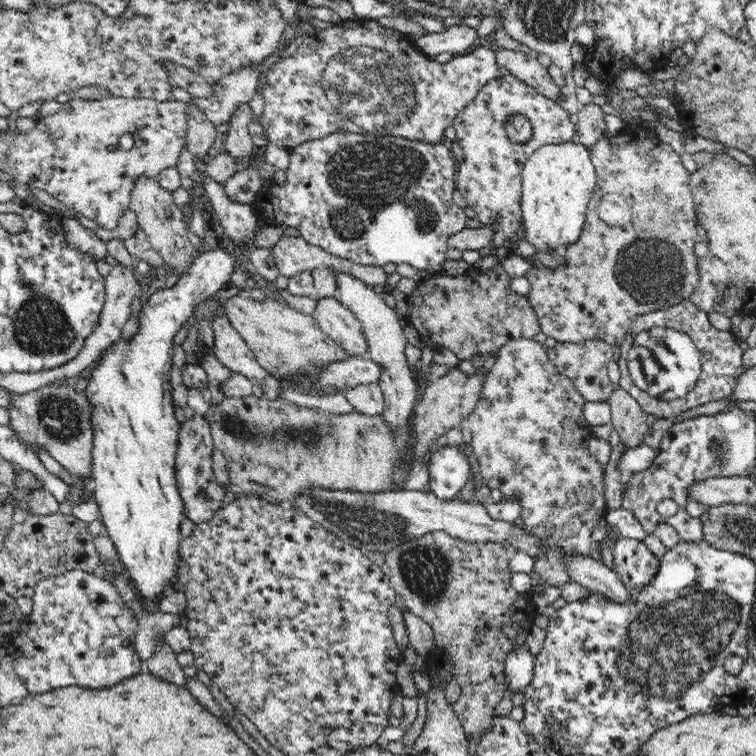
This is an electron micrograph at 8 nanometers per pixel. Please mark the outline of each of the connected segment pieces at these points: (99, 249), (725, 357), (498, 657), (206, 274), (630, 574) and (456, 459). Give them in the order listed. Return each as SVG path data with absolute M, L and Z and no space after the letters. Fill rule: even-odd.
M62 217L61 225L70 247L90 255L94 260L105 260L105 256L108 254L106 242L102 241L95 231L84 227L74 217Z
M690 300L682 301L680 304L674 306L668 306L664 310L655 310L654 312L641 314L631 326L632 328L627 330L625 334L628 338L634 338L636 334L654 327L673 328L690 336L693 343L698 347L698 351L700 351L701 373L698 382L694 386L694 390L691 390L682 398L677 398L676 401L665 401L654 398L638 388L629 373L630 368L628 368L627 364L628 353L624 352L622 358L619 358L617 361L617 364L620 364L621 370L618 385L640 403L645 413L653 414L658 419L672 418L672 416L678 416L678 414L690 410L690 408L702 406L706 402L712 402L712 400L720 401L723 398L728 398L734 392L739 378L745 372L745 368L742 366L743 351L740 349L739 342L735 340L734 336L731 336L730 332L714 328L709 321L707 313L700 310Z
M436 531L424 534L424 536L420 536L418 538L412 538L412 540L408 540L406 543L402 544L402 546L386 552L385 562L382 564L382 566L380 566L383 572L386 573L386 576L388 576L388 579L390 579L390 586L394 589L394 591L396 591L396 596L403 598L405 611L422 618L422 620L424 620L424 622L426 622L431 627L431 629L434 630L434 643L436 643L434 652L428 657L422 658L420 660L420 665L424 668L424 670L428 671L428 674L431 678L431 684L434 684L434 687L444 687L444 684L447 684L447 682L452 679L451 675L453 674L453 676L455 676L456 682L460 685L461 693L458 697L458 700L456 700L456 702L453 704L453 709L456 717L460 720L460 725L462 725L462 728L464 729L466 739L479 739L484 734L484 732L488 730L492 719L495 717L494 708L500 702L500 700L502 700L502 696L504 696L505 660L508 656L508 653L517 644L515 639L506 638L506 636L502 634L503 627L517 624L518 628L520 628L519 631L528 633L530 632L530 628L533 628L535 620L539 614L536 611L534 604L531 603L529 595L524 594L524 596L520 596L510 583L510 577L512 574L510 574L510 568L508 566L511 557L512 552L504 549L501 544L490 541L487 543L470 542L453 537L444 531Z
M216 247L213 250L206 251L201 253L200 256L195 258L195 262L192 262L192 266L188 268L186 274L180 275L178 282L171 288L160 289L156 291L150 298L148 302L143 304L141 311L139 312L139 329L137 335L132 337L129 341L118 340L114 342L112 346L108 346L95 361L99 361L99 365L91 372L88 377L91 377L89 383L87 384L87 389L84 390L86 397L90 399L90 405L92 405L92 416L90 416L90 421L92 421L92 429L94 429L94 440L92 440L92 477L94 478L94 491L93 496L96 499L96 504L100 509L99 521L106 527L107 534L111 538L111 541L114 543L116 553L119 555L119 561L122 562L123 568L127 570L129 578L133 579L133 586L135 591L141 598L160 598L162 599L166 590L170 590L172 584L175 583L176 574L178 574L178 567L180 561L180 525L182 520L185 518L185 507L183 506L183 501L180 495L180 490L178 489L177 482L175 480L175 458L177 452L177 445L179 442L179 430L180 423L176 420L174 415L174 406L172 402L172 388L170 386L170 368L172 366L172 357L174 356L174 335L182 325L186 324L188 318L193 316L194 309L196 305L208 300L208 298L213 297L216 293L225 288L232 276L232 272L236 268L236 260L234 256L228 252L225 247Z
M621 537L611 545L611 550L616 574L627 586L640 590L659 569L660 561L648 550L644 541Z
M443 447L431 453L426 465L429 472L431 492L444 501L457 498L460 490L469 482L470 460L458 447Z

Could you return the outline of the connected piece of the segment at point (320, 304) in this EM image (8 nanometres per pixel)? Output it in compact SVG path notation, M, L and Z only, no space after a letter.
M333 298L317 300L316 310L312 314L318 326L350 357L368 358L368 343L356 315Z

